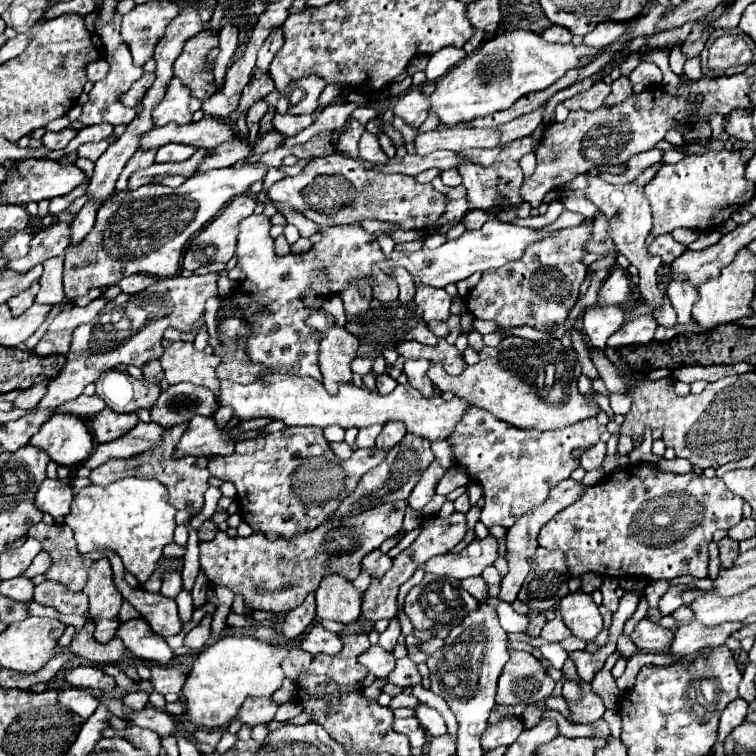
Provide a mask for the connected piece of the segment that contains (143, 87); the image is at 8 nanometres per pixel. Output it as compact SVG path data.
M143 74L125 94L121 94L119 96L119 100L121 100L121 104L123 106L127 106L127 108L137 108L137 104L143 100L143 96L145 96L145 92L147 92L147 88L153 84L153 74Z

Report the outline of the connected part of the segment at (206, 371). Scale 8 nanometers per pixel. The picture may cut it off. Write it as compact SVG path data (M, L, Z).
M163 342L165 352L159 358L165 380L169 384L179 382L193 382L197 386L207 386L209 390L217 392L219 378L215 374L215 366L221 362L215 354L205 354L197 350L191 342Z

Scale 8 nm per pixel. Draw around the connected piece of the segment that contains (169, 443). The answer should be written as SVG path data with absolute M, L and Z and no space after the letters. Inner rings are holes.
M173 426L169 428L169 434L165 434L165 442L161 442L161 446L157 446L157 450L149 450L145 454L139 454L137 458L111 458L107 460L103 466L97 466L95 470L91 470L91 482L97 486L109 486L119 478L125 476L139 476L139 478L155 478L161 484L167 486L169 490L169 500L177 510L187 510L189 514L195 514L203 508L203 494L209 488L209 470L207 470L207 458L205 456L189 456L189 458L181 458L181 460L173 460L173 446L175 446L175 438L181 438L181 434L185 432L185 426Z

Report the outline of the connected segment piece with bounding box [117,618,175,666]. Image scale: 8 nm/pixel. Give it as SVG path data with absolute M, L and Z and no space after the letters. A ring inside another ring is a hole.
M143 618L121 624L117 630L117 636L123 640L125 648L141 660L169 666L175 658L173 650L167 646L165 638L161 638L159 634L153 634L151 626Z

